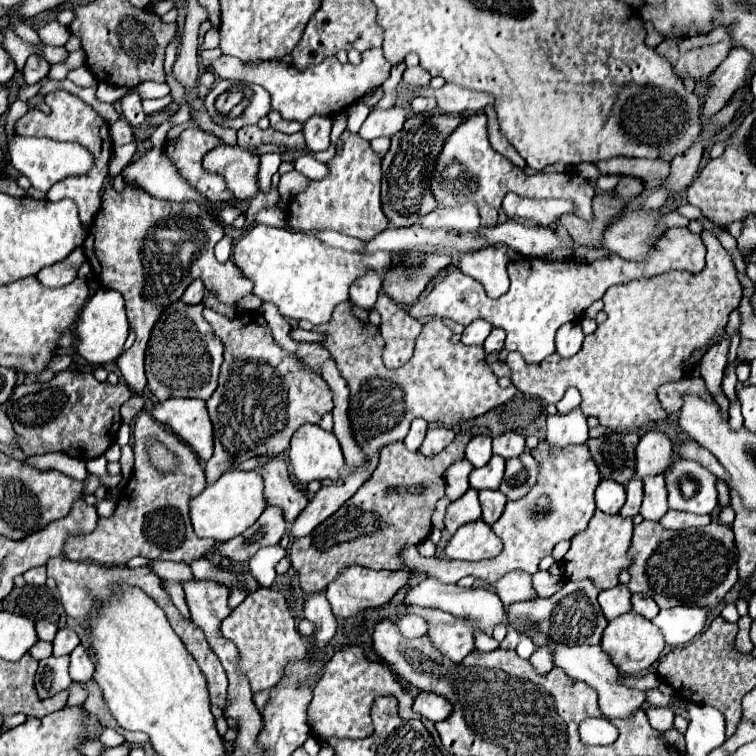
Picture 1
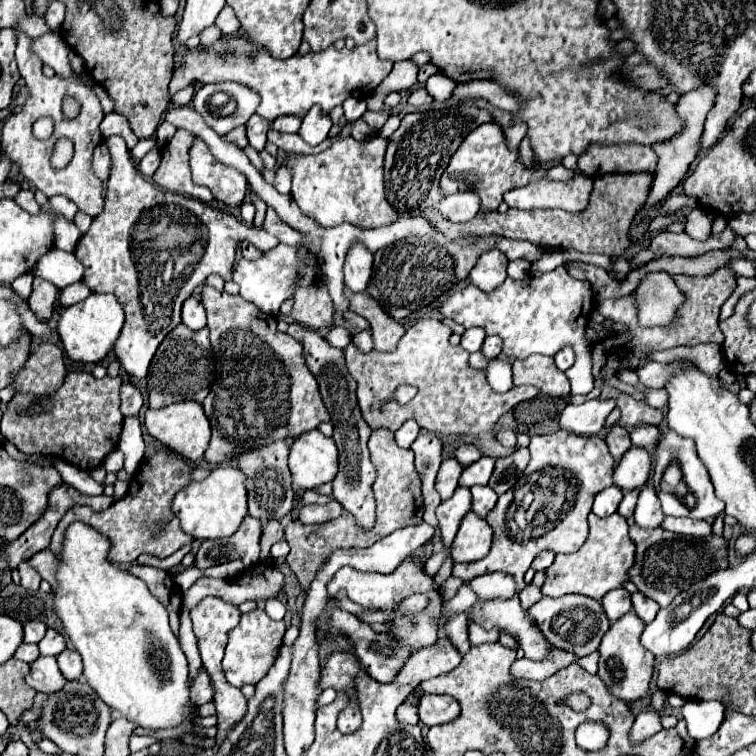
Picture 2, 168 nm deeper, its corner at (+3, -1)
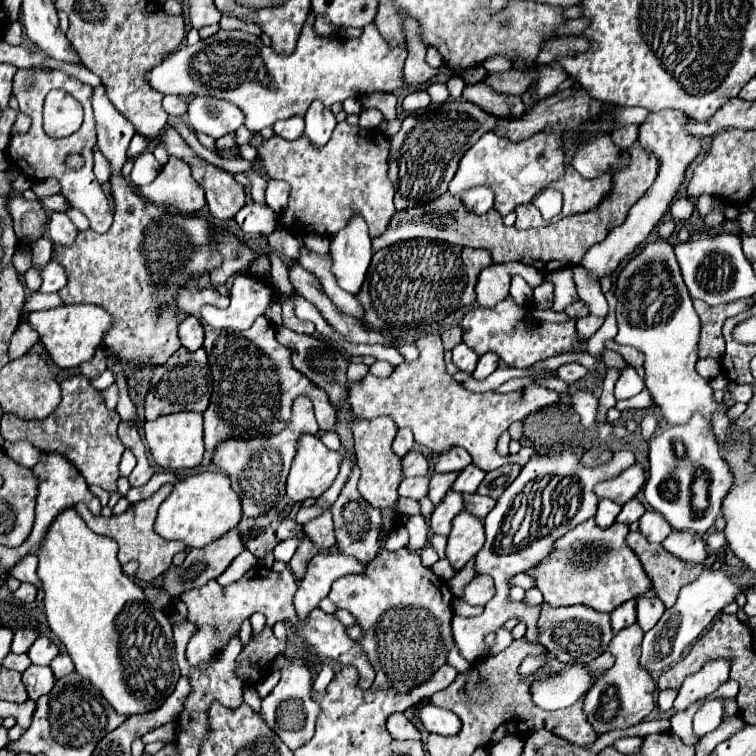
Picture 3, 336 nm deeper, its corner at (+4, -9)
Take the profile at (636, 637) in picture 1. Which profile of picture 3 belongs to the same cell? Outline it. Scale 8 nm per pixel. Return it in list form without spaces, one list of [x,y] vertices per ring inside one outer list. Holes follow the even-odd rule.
[[[632,624],[618,634],[614,634],[608,650],[614,654],[616,664],[592,686],[588,696],[584,698],[584,714],[586,720],[592,724],[596,734],[606,734],[612,730],[624,730],[638,722],[642,722],[654,708],[654,680],[650,674],[640,666],[640,644],[642,644],[642,628]]]

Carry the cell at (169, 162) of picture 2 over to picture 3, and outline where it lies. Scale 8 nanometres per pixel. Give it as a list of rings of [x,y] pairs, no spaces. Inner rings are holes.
[[[170,158],[156,180],[148,186],[140,186],[138,192],[148,202],[156,206],[174,206],[182,214],[194,214],[206,204],[204,190],[200,190],[200,186],[190,176],[188,164],[180,162],[178,158]]]

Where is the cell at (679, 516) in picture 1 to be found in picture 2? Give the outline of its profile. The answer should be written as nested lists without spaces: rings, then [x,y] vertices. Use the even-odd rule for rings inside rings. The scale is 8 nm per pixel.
[[[665,516],[661,528],[677,532],[677,534],[685,534],[685,536],[709,536],[711,534],[711,524],[707,520],[695,520],[695,518],[673,518],[673,516]]]

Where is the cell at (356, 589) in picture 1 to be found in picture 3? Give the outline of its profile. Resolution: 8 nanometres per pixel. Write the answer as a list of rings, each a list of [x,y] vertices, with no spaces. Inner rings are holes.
[[[406,548],[398,552],[380,552],[380,556],[368,564],[368,570],[364,574],[342,576],[336,580],[328,598],[338,608],[348,610],[356,618],[356,624],[362,628],[362,638],[358,644],[364,648],[368,662],[376,670],[372,688],[392,686],[398,692],[406,692],[412,690],[412,686],[426,682],[442,664],[446,664],[448,650],[454,646],[450,632],[450,620],[454,616],[450,606],[450,590],[444,580],[440,582],[440,578],[430,568],[422,566],[416,552],[410,552]]]

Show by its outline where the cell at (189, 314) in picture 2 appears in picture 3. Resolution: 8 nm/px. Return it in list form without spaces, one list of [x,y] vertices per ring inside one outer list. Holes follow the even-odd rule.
[[[186,316],[186,318],[180,322],[178,338],[180,338],[182,346],[184,346],[188,352],[196,352],[198,348],[202,348],[204,330],[202,330],[200,320],[194,318],[194,316]]]

